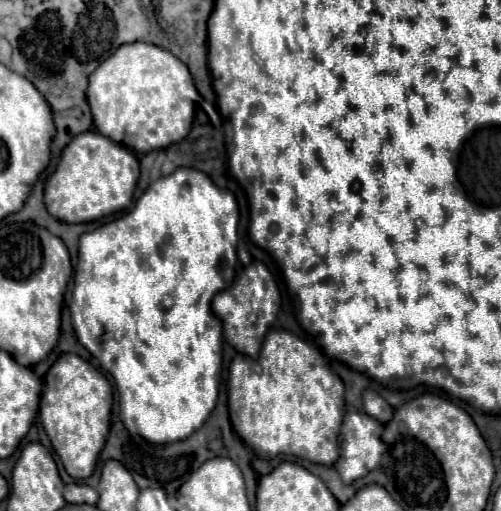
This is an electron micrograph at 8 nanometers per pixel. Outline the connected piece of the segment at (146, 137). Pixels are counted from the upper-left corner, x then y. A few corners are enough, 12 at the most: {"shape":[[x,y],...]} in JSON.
{"shape":[[150,43],[92,73],[98,133],[134,153],[190,133],[188,67]]}

